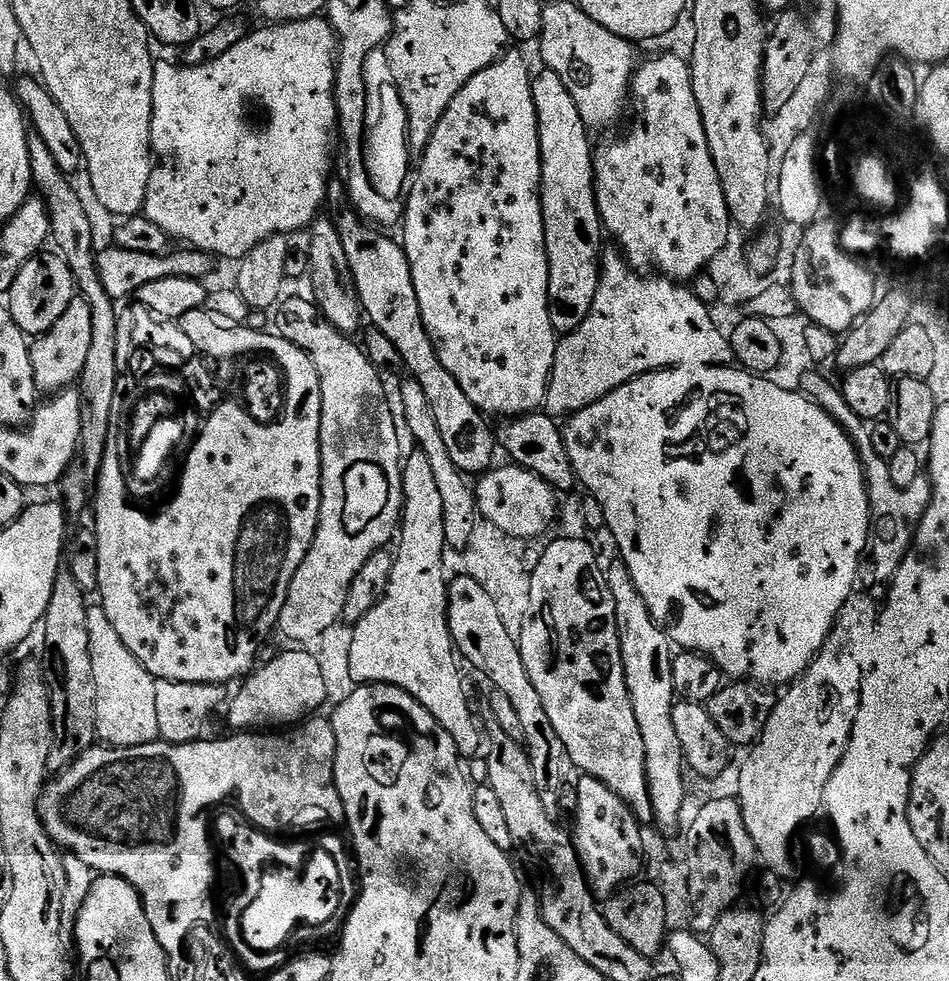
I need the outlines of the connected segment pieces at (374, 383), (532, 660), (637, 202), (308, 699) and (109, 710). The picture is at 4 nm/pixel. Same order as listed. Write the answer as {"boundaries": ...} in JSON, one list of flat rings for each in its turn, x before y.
{"boundaries":[[[311,299,287,300,279,305,275,313,276,324,280,327,277,328,278,334,312,358,322,386,320,521,314,542,302,566,298,566,298,574,294,574,290,582,278,625,278,632,286,639,293,640,293,645,308,646,311,640,311,644,319,641,324,631,341,623,350,582,354,582,354,574,366,566,366,558,387,549,391,540,393,543,400,526,400,514,404,511,404,470,400,456,400,436,396,433,398,420,392,417,392,408,384,393,385,381,378,369,369,362,367,352,357,341,355,344,355,339,336,329]],[[560,538,545,548,540,561,534,570,531,569,527,584,529,620,518,632,522,662,526,662,526,674,530,674,534,690,538,690,542,697,542,706,546,706,554,731,558,738,562,738,571,767,581,768,579,771,583,775,592,776,614,790,614,794,628,803,637,820,651,821,654,815,646,774,646,750,642,746,642,732,638,718,634,718,634,706,626,686,614,598,610,594,605,569,602,564,600,568,595,550,586,541]],[[656,56,639,65,632,78,631,99,636,100,636,112,640,115,640,124,636,124,621,140,612,140,605,148,597,147,594,152,592,169,596,175,596,205,600,222,605,233,608,232,617,240,619,251,625,260,637,270,651,270,667,279,677,282,691,282,711,265,712,259,723,250,728,242,728,233,733,231,732,217,728,215,726,198,722,190,722,182,718,178,718,170,714,166,714,158,710,154,710,146,706,142,706,130,702,126,702,114,698,110,698,102,692,89,692,70,687,59,680,56]],[[290,648,290,651,284,652,273,658,269,664,261,663,239,685,240,689,231,697,228,708,228,724,232,730,280,730,285,726,294,726,301,723,304,719,311,717,330,696,327,686,326,676,321,668,317,655,311,651,302,648]],[[89,607,90,658,94,662,94,686,98,690,97,737,110,748,133,748,154,744,160,740,158,730,155,684,157,679,148,673,142,662,126,650,126,642,118,638,118,630,110,626,103,608]]]}

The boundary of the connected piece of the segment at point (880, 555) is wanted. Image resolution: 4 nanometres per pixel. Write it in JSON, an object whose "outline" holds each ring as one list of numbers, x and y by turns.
{"outline":[[811,370,806,373,804,377,800,380,799,391,803,392,805,396,808,397,809,400,813,400,814,403,817,404,822,410,826,410,826,414,830,414,830,418,834,418,834,422,838,422,838,426,842,426,842,430,847,434,849,438,852,440,852,445,856,447,856,452,860,456,860,461,862,462,862,466,864,467,864,480,868,483,868,505,870,506,870,510,872,511,872,530,870,533,870,556,872,552,872,564,876,567,876,576,880,580,885,580,885,582,891,582,896,579,896,572,899,571,900,567,902,566,904,559,907,558,908,553,912,550,912,545,916,539,916,532,920,528,920,523,924,520,924,515,926,514,928,507,932,502,932,481,929,479,927,475,921,474,918,478,918,482,914,482,914,486,910,486,909,488,899,488,898,486,894,486,893,480,890,478,890,470,888,469,888,461,883,460,875,453,874,450,874,443,872,443,872,433,870,431,869,425,864,421,862,418,858,418,858,414,854,414,854,410,850,410,850,406,846,403,846,398,844,397,844,390,843,387,837,386,836,388,834,385,831,384,830,381,827,380,826,377,823,376,823,371,820,370]]}

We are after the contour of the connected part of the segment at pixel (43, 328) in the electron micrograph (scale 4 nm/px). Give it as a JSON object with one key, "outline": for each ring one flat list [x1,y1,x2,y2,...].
{"outline":[[41,251,39,256,30,258,30,262,18,270,18,278,14,278,14,286,6,297,8,313,29,338,39,338,49,332,62,318,62,314,66,314,70,302,78,292,71,268,63,256,48,251]]}

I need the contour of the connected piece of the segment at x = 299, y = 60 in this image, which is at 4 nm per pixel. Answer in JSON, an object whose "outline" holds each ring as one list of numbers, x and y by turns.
{"outline":[[315,16,315,17,314,17,314,18,310,18,310,19,309,19,309,20,299,20,299,21,298,21,298,22,290,22,290,23,289,23,289,24,274,24,274,25,271,25,271,26,264,26,264,29,262,29,262,30,261,30,261,32,260,32,260,33,258,33,258,34,257,34,257,36,255,36,255,34,249,34,249,35,247,35,247,36,245,36,245,38,244,38,244,40,243,40,243,41,242,41,242,42,238,42,238,46,234,46,234,47,233,47,233,48,231,48,231,49,230,49,230,50,226,50,226,54,222,54,222,58,218,58,218,59,217,59,217,60,211,60,211,61,210,61,210,62,206,62,206,63,205,63,205,64,203,64,203,65,202,65,202,66,198,66,198,67,197,67,197,68,185,68,185,67,183,67,183,66,177,66,177,68,175,68,175,66,174,66,174,65,172,65,172,64,160,64,160,63,157,63,157,64,156,64,156,65,155,65,155,67,154,67,154,90,153,90,153,91,152,91,152,151,153,151,153,153,155,153,155,155,156,155,156,156,157,156,157,157,158,157,158,163,157,163,157,164,156,164,156,165,155,165,155,167,153,167,153,170,152,170,152,177,151,177,151,178,150,178,150,182,149,182,149,183,148,183,148,193,147,193,147,194,146,194,146,202,145,202,145,203,144,203,144,211,143,211,143,215,145,215,145,216,147,216,147,218,148,218,148,220,149,220,149,221,150,221,150,222,154,222,154,226,158,226,158,227,159,227,159,228,161,228,161,230,163,230,163,232,164,232,164,233,166,233,166,235,167,235,167,236,168,236,168,237,170,237,170,238,171,238,171,239,172,239,172,240,173,240,173,241,176,241,176,240,185,240,185,242,186,242,186,243,188,243,188,244,185,244,185,245,188,245,188,246,191,246,191,247,192,247,192,248,193,248,193,249,196,249,196,250,199,250,199,251,202,251,202,252,207,252,207,253,209,253,209,254,211,254,211,255,212,255,212,256,213,256,213,257,216,257,216,258,219,258,219,256,228,256,228,255,230,255,230,254,231,254,231,252,233,252,233,254,234,254,234,255,236,255,236,258,243,258,243,256,245,256,245,255,246,255,246,253,247,253,247,252,249,252,249,251,250,251,250,250,254,250,254,246,258,246,258,245,259,245,259,244,261,244,261,242,262,242,262,241,264,241,264,240,265,240,265,239,266,239,266,238,270,238,270,237,271,237,271,236,282,236,282,235,285,235,285,234,293,234,293,233,292,233,292,232,300,232,300,231,302,231,302,233,303,233,303,232,304,232,304,231,305,231,305,229,307,229,307,228,308,228,308,227,309,227,309,225,311,225,311,224,312,224,312,222,313,222,313,221,314,221,314,220,316,220,316,218,317,218,317,217,319,217,319,216,320,216,320,215,321,215,321,212,322,212,322,209,323,209,323,208,324,208,324,207,325,207,325,204,326,204,326,197,327,197,327,195,328,195,328,181,329,181,329,179,330,179,330,177,331,177,331,176,332,176,332,175,333,175,333,172,332,172,332,136,333,136,333,140,334,140,334,133,335,133,335,132,336,132,336,131,337,131,337,128,338,128,338,117,337,117,337,115,336,115,336,61,337,61,337,59,338,59,338,41,337,41,337,38,336,38,336,34,335,34,335,32,333,32,333,30,332,30,332,26,331,26,331,24,329,24,329,23,328,23,328,21,327,21,327,19,324,19,324,18,321,18,321,17,320,17,320,16]]}

